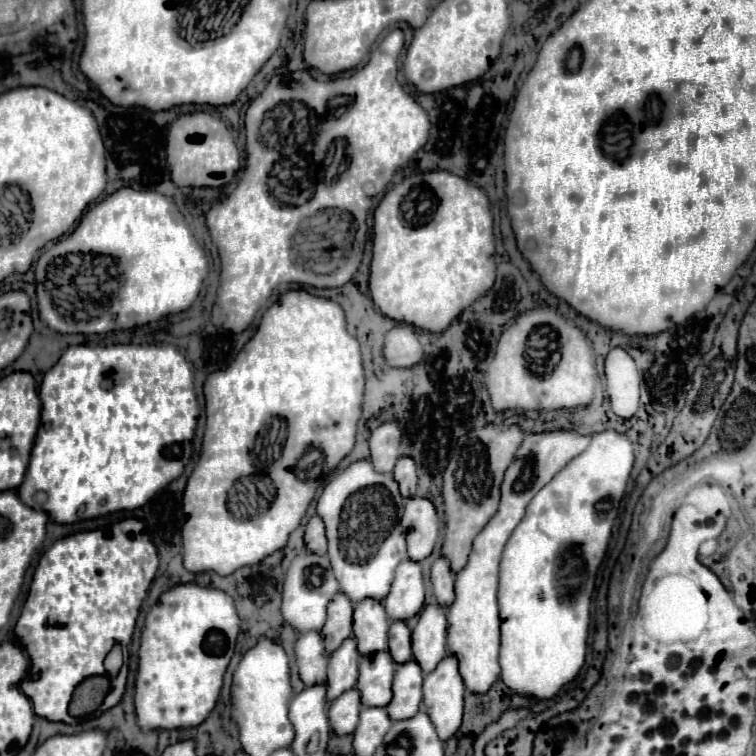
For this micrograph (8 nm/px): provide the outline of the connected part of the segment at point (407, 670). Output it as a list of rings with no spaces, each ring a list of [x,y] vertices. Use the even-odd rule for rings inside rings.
[[[415,661],[397,665],[393,679],[393,699],[387,705],[391,721],[403,721],[417,715],[423,699],[421,685],[423,685],[423,673]]]

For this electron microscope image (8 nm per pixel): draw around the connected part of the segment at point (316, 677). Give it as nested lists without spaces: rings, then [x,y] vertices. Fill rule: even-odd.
[[[319,631],[299,635],[295,643],[295,659],[299,667],[299,677],[305,687],[325,681],[325,667],[329,657],[323,649],[323,639]]]

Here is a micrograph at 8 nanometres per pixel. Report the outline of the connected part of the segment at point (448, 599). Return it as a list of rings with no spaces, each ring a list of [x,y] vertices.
[[[439,557],[433,567],[431,567],[431,583],[433,583],[433,593],[437,599],[437,605],[441,607],[449,607],[455,599],[453,593],[453,585],[455,585],[455,575],[449,569],[447,559]]]

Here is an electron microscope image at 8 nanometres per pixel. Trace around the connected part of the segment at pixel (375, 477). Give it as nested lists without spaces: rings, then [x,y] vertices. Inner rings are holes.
[[[369,459],[351,463],[323,489],[317,501],[317,515],[327,529],[327,555],[341,591],[353,603],[367,597],[385,599],[395,567],[407,559],[405,535],[401,531],[403,507],[405,499],[399,495],[393,475],[377,473]]]

